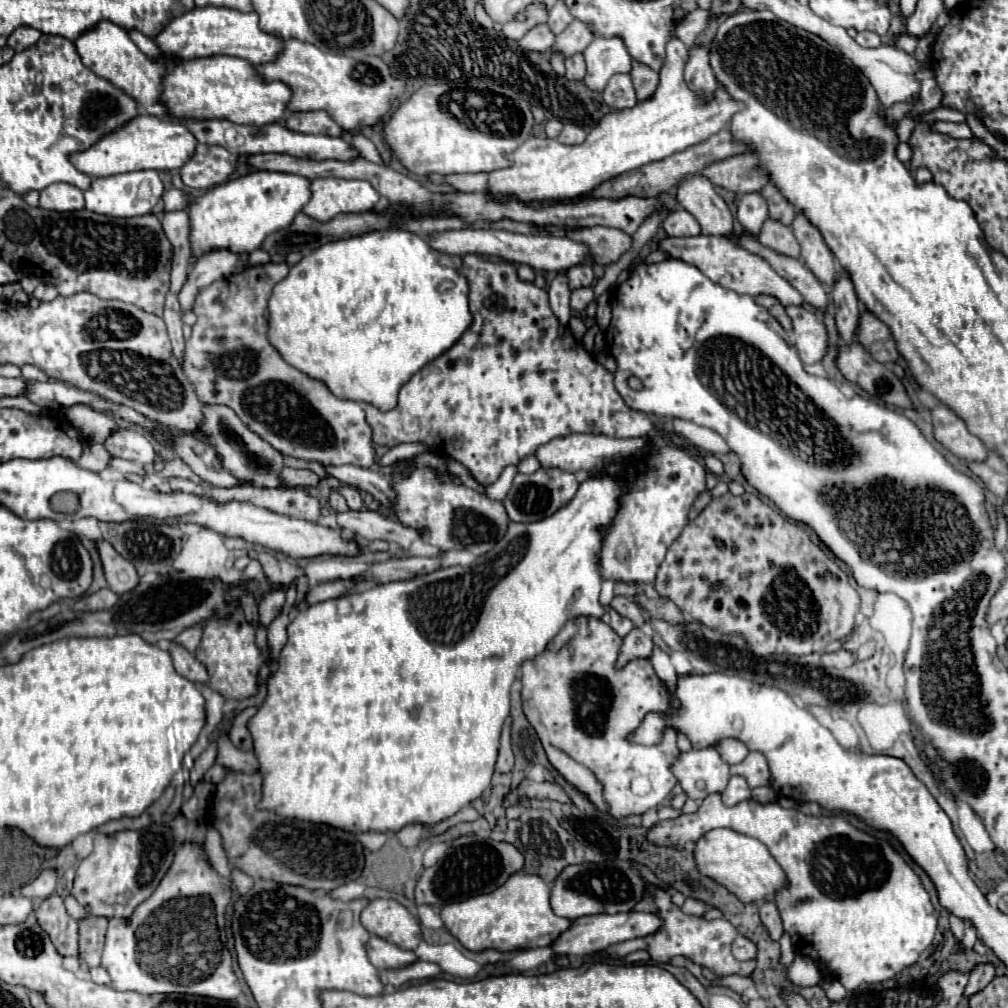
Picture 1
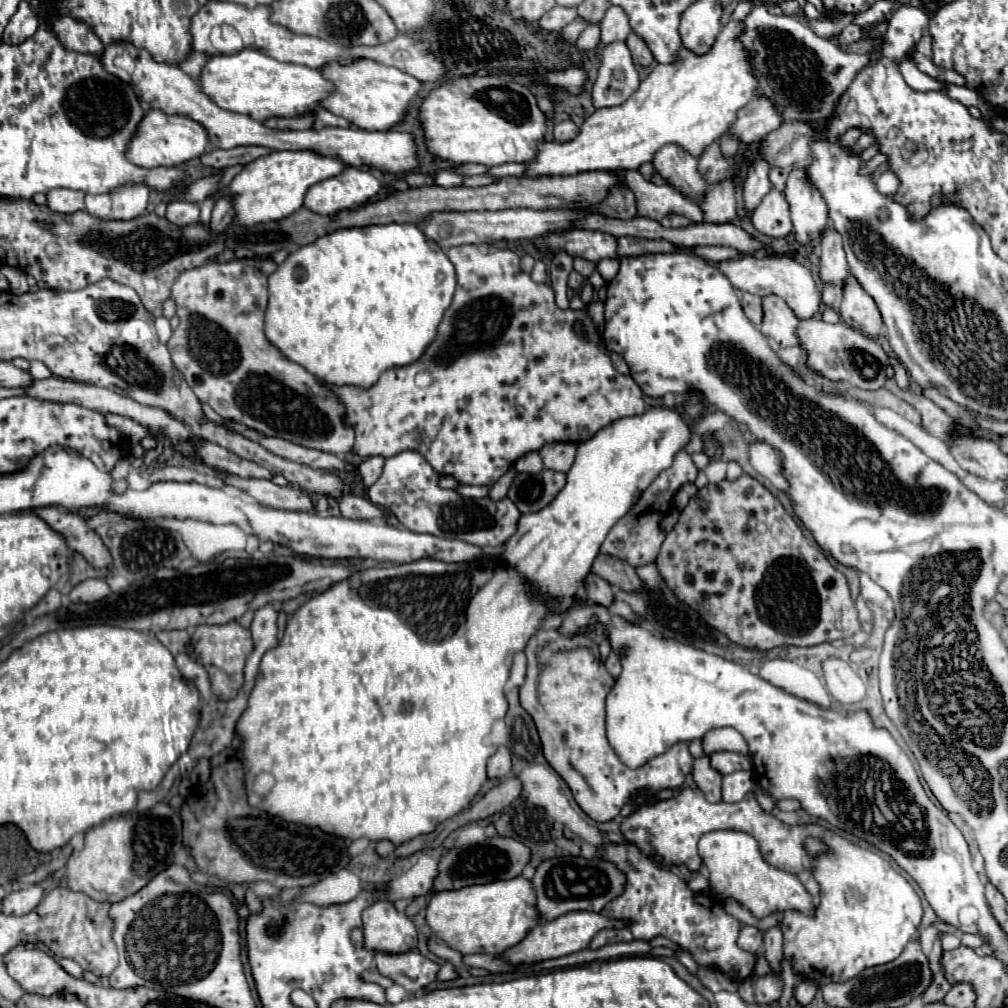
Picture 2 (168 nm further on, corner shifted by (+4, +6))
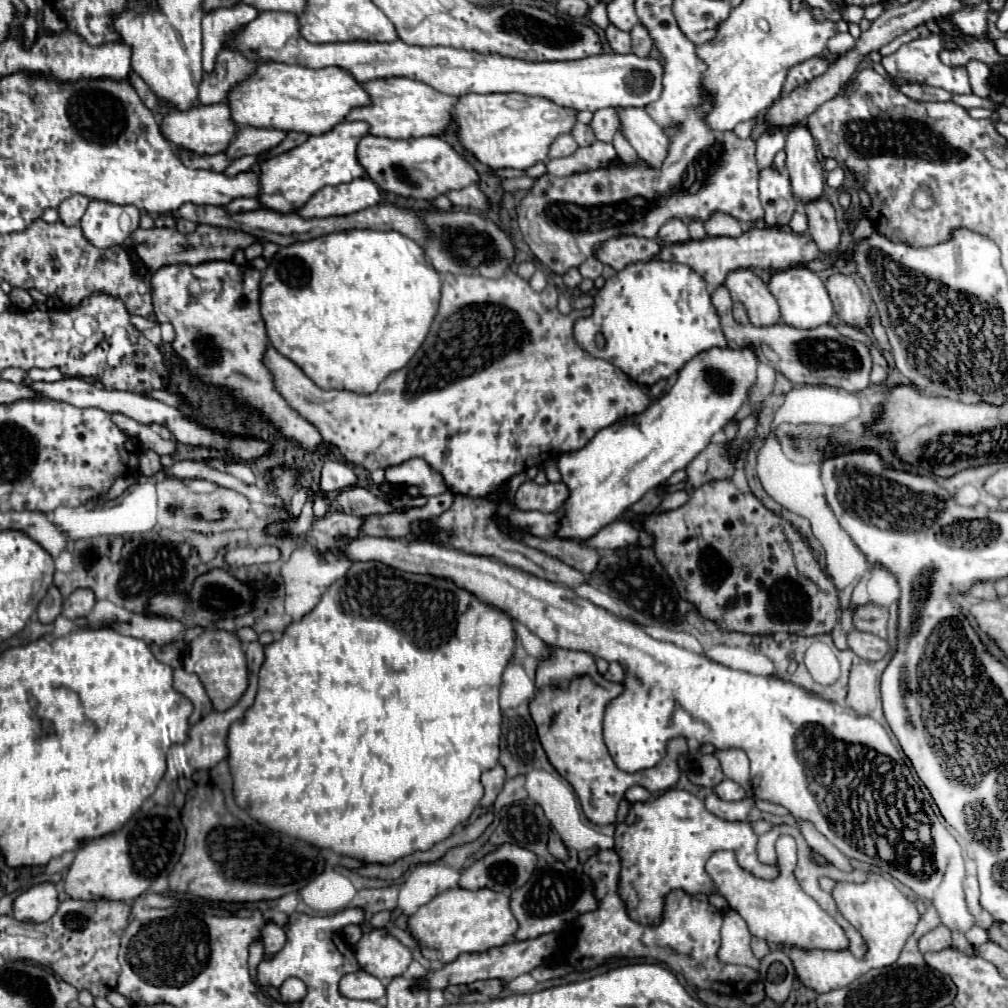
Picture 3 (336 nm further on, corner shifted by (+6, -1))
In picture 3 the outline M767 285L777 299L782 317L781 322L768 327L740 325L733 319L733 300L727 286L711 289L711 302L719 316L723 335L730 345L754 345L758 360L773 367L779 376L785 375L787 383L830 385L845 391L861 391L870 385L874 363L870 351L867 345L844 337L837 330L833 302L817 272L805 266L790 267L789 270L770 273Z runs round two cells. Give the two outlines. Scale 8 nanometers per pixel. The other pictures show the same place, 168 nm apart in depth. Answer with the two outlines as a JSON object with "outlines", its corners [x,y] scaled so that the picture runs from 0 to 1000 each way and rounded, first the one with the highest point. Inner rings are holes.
{"outlines":[[[[799,264],[784,265],[783,268],[764,271],[761,277],[763,289],[771,297],[774,305],[776,319],[790,326],[808,326],[819,322],[829,316],[829,309],[818,281],[811,270],[807,270]]],[[[718,283],[705,287],[705,300],[713,313],[717,332],[724,342],[730,344],[748,342],[752,357],[767,364],[773,373],[779,372],[781,380],[785,378],[793,382],[823,382],[838,388],[854,388],[863,382],[863,370],[867,358],[860,342],[837,334],[830,327],[828,318],[808,326],[790,326],[776,318],[762,324],[734,322],[727,316],[727,298],[721,284]]]]}

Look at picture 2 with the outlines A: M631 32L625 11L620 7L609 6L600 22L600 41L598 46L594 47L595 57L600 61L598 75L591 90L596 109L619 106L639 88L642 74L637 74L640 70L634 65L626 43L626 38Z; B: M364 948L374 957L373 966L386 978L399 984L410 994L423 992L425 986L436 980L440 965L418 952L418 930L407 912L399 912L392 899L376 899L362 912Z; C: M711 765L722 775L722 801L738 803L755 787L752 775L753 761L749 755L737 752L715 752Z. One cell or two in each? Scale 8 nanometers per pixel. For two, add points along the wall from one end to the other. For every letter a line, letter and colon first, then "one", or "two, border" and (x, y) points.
A: two, border (625, 42), (611, 42), (600, 53), (599, 59)
B: two, border (417, 949), (411, 948), (401, 952), (387, 952), (377, 949), (372, 953)
C: two, border (751, 771), (738, 770), (722, 775)

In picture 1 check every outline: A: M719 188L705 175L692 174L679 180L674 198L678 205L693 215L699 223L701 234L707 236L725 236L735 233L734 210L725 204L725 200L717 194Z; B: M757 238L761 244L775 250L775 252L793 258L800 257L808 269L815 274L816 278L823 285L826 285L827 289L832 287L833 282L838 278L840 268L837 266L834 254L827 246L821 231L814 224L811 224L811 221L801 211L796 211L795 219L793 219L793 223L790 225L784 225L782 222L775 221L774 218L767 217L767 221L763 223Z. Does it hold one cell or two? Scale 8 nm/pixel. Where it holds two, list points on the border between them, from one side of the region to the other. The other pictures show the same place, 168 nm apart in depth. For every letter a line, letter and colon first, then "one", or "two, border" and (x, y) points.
A: one
B: two, border (790, 225), (790, 230), (799, 246), (800, 256)

